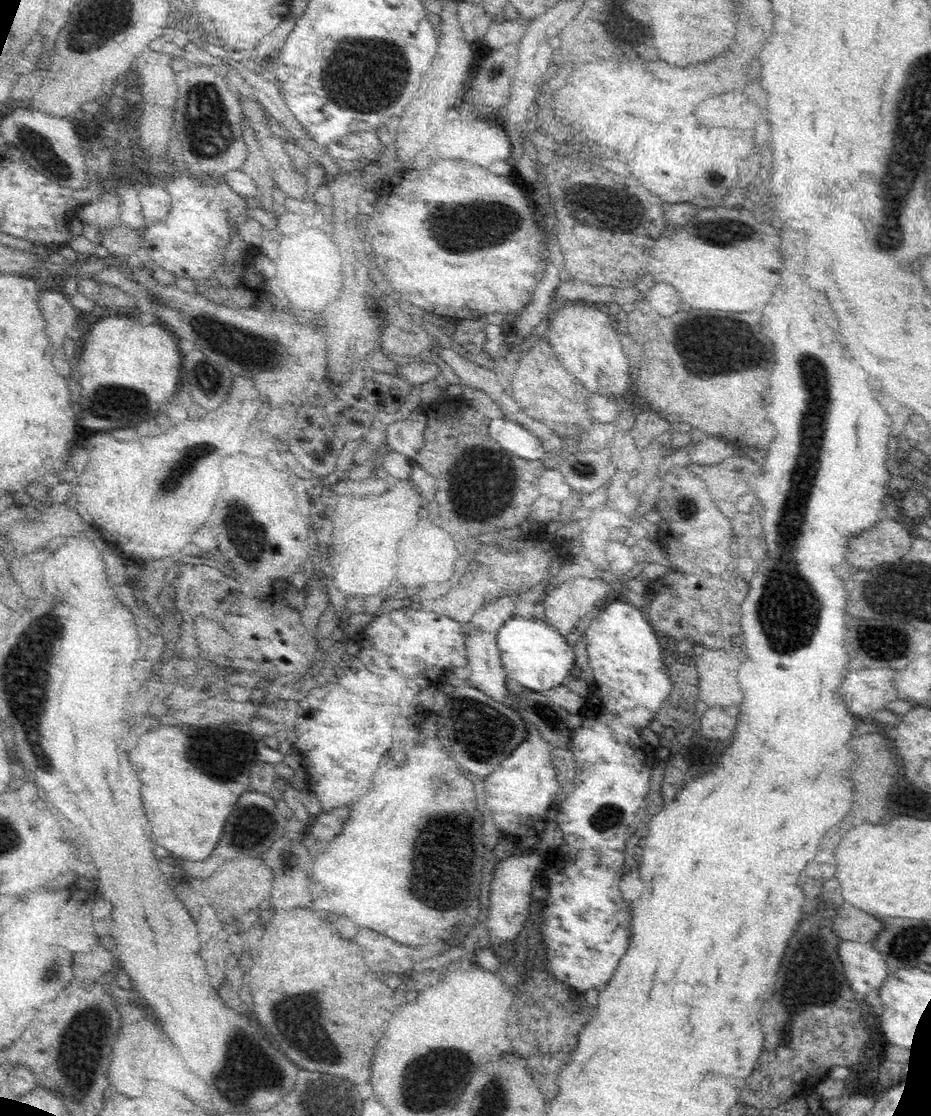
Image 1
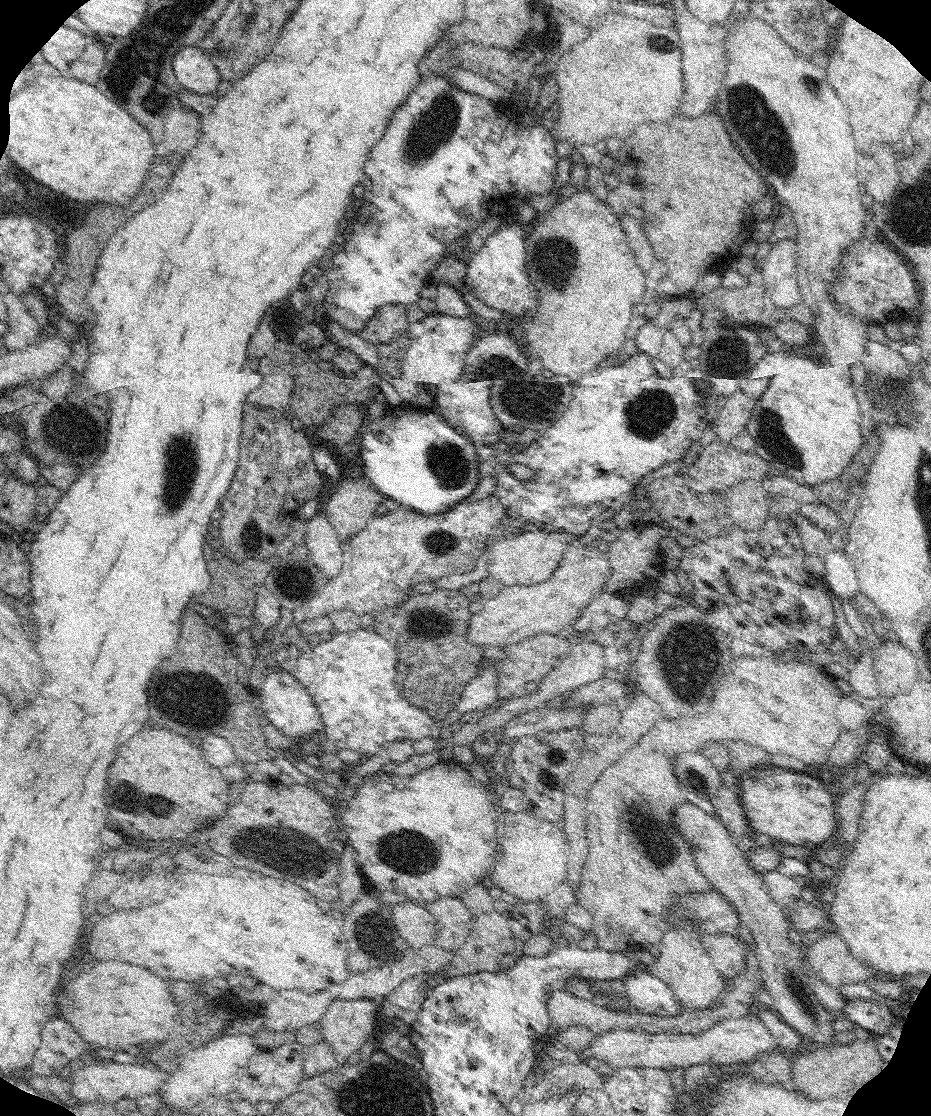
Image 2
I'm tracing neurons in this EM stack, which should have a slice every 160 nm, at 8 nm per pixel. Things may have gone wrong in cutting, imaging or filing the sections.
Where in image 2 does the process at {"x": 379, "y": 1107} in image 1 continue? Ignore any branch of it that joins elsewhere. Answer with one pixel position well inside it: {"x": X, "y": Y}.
{"x": 712, "y": 1}

